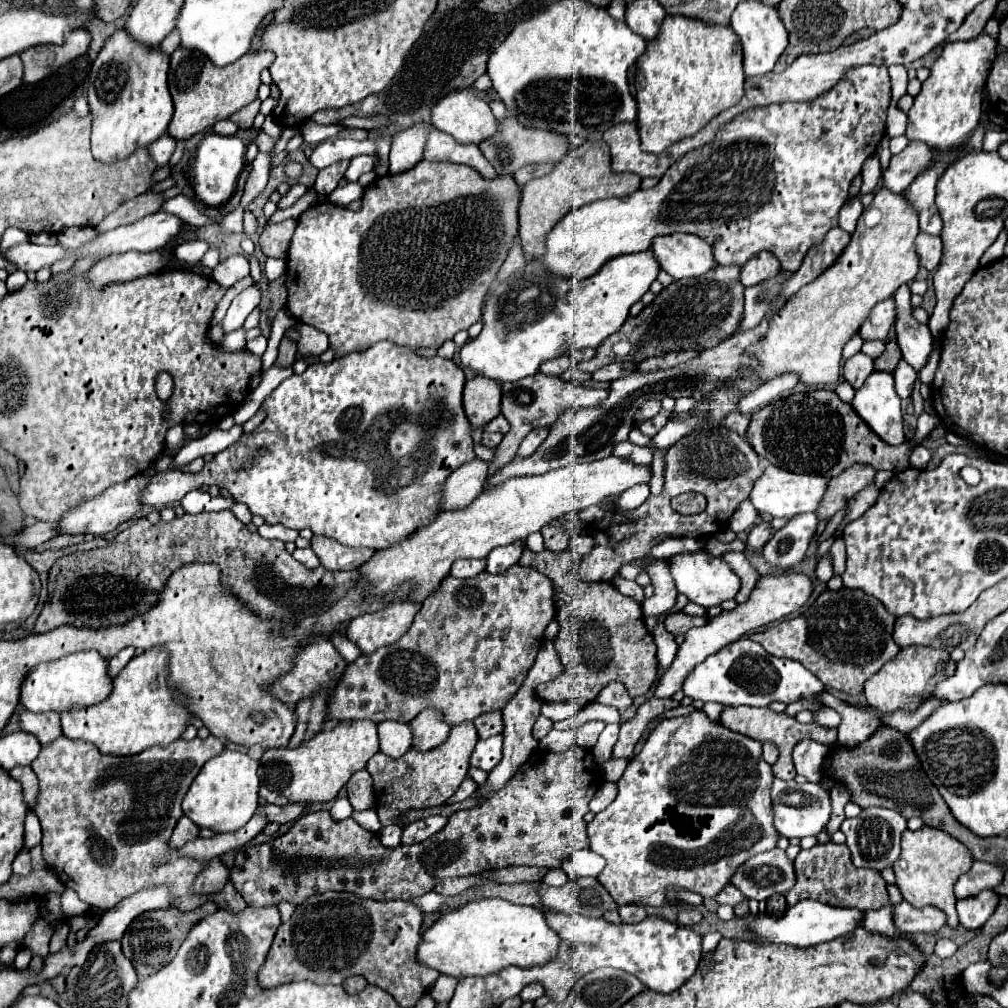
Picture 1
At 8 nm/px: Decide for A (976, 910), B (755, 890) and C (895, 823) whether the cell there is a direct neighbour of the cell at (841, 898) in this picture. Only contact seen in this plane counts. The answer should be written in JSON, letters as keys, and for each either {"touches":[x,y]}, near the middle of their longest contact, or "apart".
{"A":"apart","B":{"touches":[795,879]},"C":{"touches":[858,866]}}

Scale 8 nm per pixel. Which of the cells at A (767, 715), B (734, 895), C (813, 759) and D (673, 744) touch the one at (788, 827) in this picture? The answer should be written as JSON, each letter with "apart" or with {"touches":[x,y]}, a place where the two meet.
{"A":{"touches":[784,779]},"B":"apart","C":{"touches":[814,782]},"D":{"touches":[772,809]}}

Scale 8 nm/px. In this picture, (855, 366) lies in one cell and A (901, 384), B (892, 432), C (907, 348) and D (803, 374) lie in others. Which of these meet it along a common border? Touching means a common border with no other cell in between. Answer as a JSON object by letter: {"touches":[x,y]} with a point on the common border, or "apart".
{"A":"apart","B":{"touches":[865,380]},"C":"apart","D":{"touches":[840,369]}}

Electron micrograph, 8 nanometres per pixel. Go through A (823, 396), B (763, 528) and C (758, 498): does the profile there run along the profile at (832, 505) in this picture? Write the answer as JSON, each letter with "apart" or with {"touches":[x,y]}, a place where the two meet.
{"A":{"touches":[853,465]},"B":"apart","C":{"touches":[822,496]}}

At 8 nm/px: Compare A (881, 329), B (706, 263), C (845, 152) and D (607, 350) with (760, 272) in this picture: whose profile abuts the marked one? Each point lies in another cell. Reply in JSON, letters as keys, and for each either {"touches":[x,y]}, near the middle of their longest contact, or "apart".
{"A":"apart","B":"apart","C":{"touches":[769,252]},"D":{"touches":[739,279]}}

